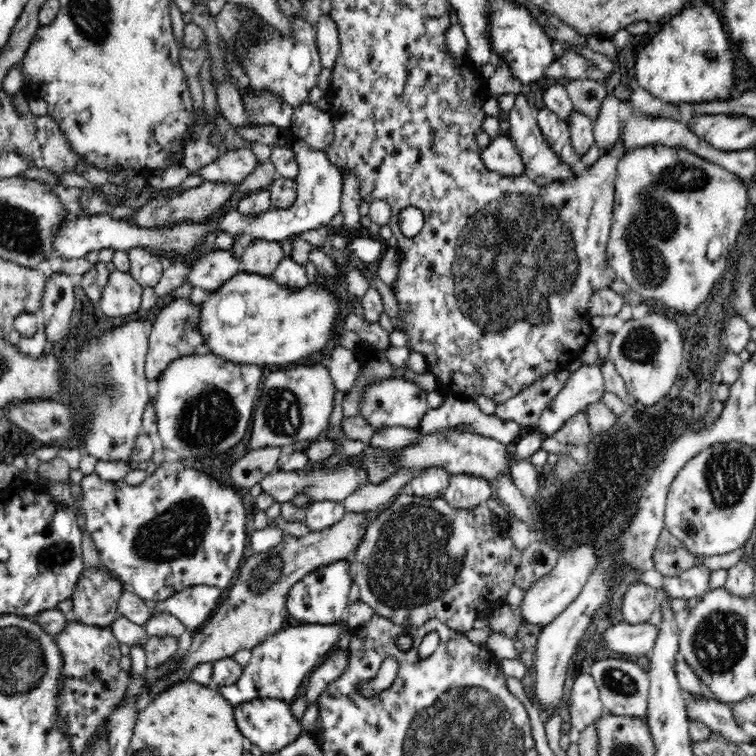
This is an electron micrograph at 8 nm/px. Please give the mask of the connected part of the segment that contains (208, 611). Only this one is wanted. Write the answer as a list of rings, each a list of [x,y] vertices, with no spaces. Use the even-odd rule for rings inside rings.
[[[198,585],[161,601],[149,603],[151,617],[170,613],[194,632],[213,616],[222,602],[222,590],[216,586]]]

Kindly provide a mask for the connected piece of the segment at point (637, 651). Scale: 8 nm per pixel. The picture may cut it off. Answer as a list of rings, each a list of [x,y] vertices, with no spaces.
[[[650,622],[640,624],[620,623],[604,633],[607,646],[616,652],[630,654],[632,658],[648,656],[660,636],[660,624]]]

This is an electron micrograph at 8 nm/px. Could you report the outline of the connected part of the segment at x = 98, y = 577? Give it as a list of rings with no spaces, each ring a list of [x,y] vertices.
[[[86,567],[76,582],[74,592],[69,596],[70,602],[72,602],[72,611],[69,616],[86,625],[99,628],[111,627],[118,618],[117,603],[124,592],[123,581],[112,571]]]

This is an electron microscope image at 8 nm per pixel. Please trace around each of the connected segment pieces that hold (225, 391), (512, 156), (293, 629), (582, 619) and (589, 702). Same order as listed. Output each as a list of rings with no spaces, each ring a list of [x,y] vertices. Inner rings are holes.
[[[209,353],[203,356],[202,354],[200,354],[200,356],[192,354],[169,362],[167,367],[157,378],[158,389],[156,394],[149,399],[149,402],[151,402],[153,406],[153,414],[155,414],[156,417],[157,435],[162,441],[163,448],[168,448],[168,450],[174,452],[179,460],[185,464],[190,464],[192,461],[210,460],[210,458],[216,458],[216,456],[228,456],[230,449],[234,448],[234,446],[246,436],[246,432],[248,432],[248,428],[250,428],[248,422],[252,420],[252,406],[254,406],[254,402],[256,402],[256,398],[258,398],[258,392],[260,392],[260,378],[262,378],[262,370],[258,368],[258,365],[236,364],[222,360],[222,358]]]
[[[501,135],[498,138],[490,139],[488,146],[480,149],[479,157],[484,166],[492,173],[514,176],[525,171],[512,141]]]
[[[343,621],[336,624],[293,623],[278,634],[268,636],[264,644],[251,651],[251,659],[236,684],[215,688],[234,707],[255,698],[292,702],[301,694],[308,677],[326,660],[349,630]]]
[[[594,572],[582,594],[573,600],[573,602],[565,609],[563,614],[560,614],[551,624],[546,627],[542,627],[538,634],[536,650],[538,650],[538,656],[536,656],[536,698],[534,698],[535,707],[541,706],[544,714],[546,714],[547,720],[550,720],[554,716],[554,712],[560,709],[560,703],[562,702],[562,686],[564,686],[564,676],[566,676],[566,666],[568,666],[568,660],[574,652],[574,646],[578,642],[578,638],[582,636],[586,624],[592,620],[592,612],[604,602],[604,596],[606,596],[606,588],[612,584],[612,580],[606,580],[609,576],[606,574],[600,574],[600,572]]]
[[[582,671],[576,676],[570,692],[566,694],[568,699],[568,716],[570,726],[574,733],[584,730],[592,721],[599,718],[603,704],[594,679],[588,671]]]

